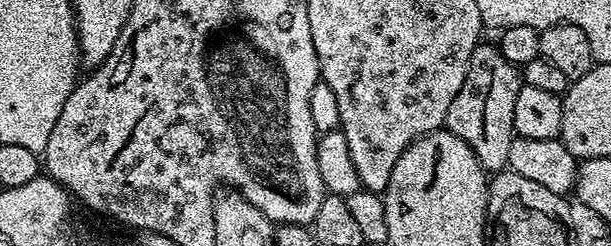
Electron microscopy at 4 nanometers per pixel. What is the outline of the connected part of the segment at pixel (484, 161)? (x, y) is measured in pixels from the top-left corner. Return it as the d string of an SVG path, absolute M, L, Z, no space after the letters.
M480 42L473 49L473 57L469 57L465 85L461 85L457 97L453 97L453 105L449 105L445 127L461 137L461 141L465 141L469 149L473 149L484 171L498 173L507 167L509 145L513 145L516 137L513 105L517 102L517 93L521 86L521 71L505 61L494 42L487 42Z

